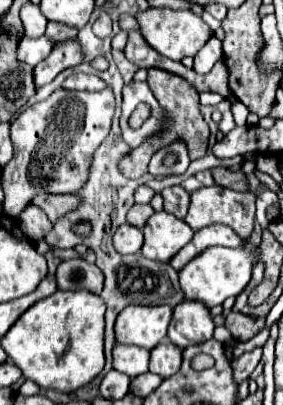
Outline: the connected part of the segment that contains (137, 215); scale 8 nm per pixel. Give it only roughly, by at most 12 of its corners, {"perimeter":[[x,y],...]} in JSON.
{"perimeter":[[133,205],[127,221],[143,229],[153,215],[151,205]]}

